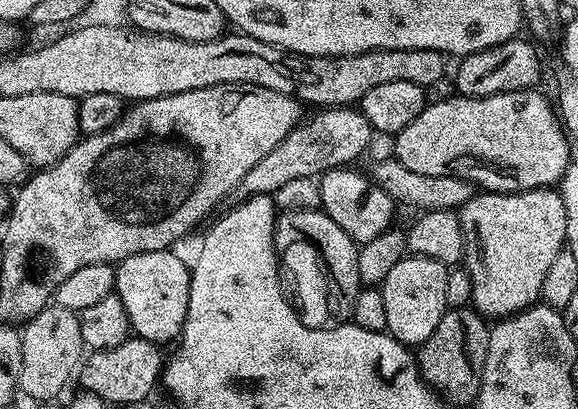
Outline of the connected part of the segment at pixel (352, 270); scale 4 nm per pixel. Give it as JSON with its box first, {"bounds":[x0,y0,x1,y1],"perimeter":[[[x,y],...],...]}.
{"bounds":[276,209,362,320],"perimeter":[[[321,209],[281,213],[276,219],[276,248],[281,250],[293,245],[293,243],[302,241],[313,243],[323,256],[325,270],[329,280],[327,302],[331,317],[336,320],[349,319],[362,287],[361,276],[358,274],[359,245],[346,234],[346,230],[343,230],[338,222],[334,222]]]}

